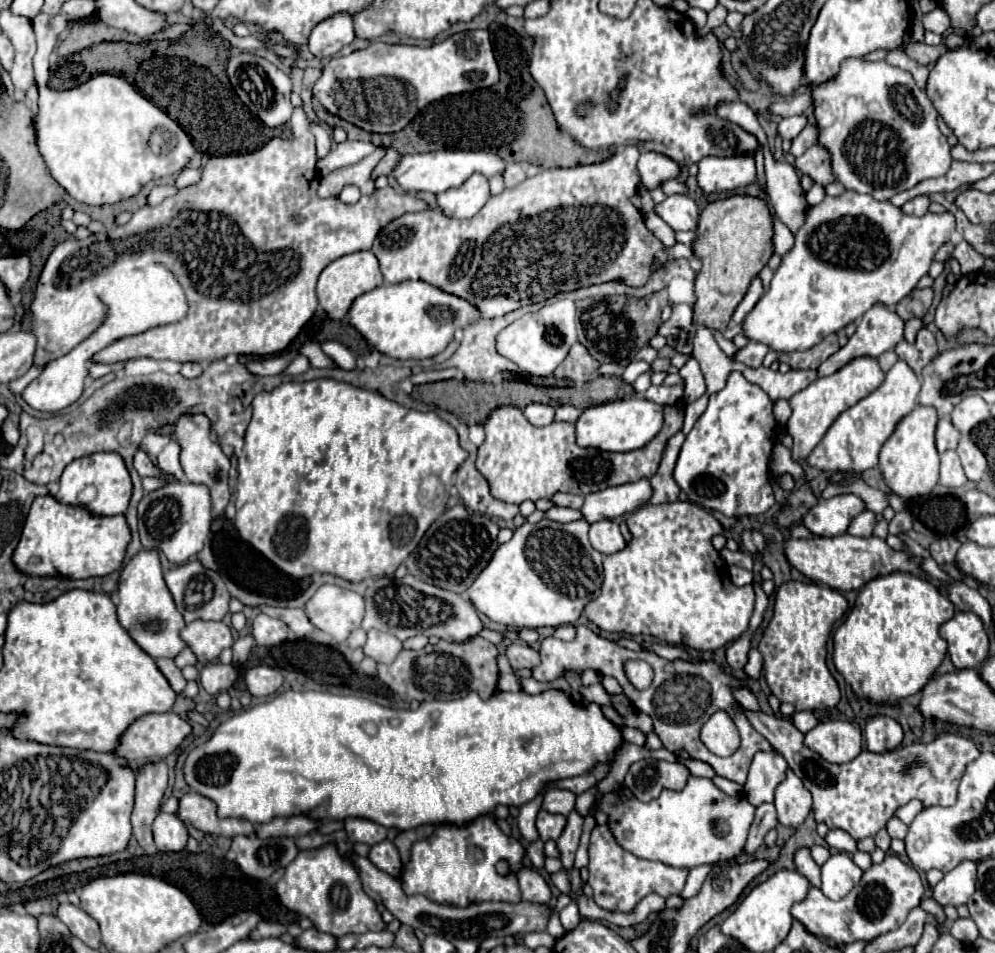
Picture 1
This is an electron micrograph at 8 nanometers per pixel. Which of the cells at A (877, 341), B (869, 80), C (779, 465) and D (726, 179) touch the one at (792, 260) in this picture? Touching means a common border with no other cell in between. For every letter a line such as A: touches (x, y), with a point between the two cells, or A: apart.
A: touches (873, 306)
B: touches (868, 194)
C: apart
D: apart

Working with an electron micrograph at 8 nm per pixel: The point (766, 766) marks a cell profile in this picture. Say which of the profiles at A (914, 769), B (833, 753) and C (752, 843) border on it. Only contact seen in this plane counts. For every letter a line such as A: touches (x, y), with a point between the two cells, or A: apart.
A: touches (781, 754)
B: apart
C: touches (764, 802)

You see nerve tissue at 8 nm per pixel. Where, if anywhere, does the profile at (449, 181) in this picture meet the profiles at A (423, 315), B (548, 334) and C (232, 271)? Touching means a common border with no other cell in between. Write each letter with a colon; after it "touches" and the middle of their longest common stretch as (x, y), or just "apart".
A: apart
B: apart
C: touches (410, 192)

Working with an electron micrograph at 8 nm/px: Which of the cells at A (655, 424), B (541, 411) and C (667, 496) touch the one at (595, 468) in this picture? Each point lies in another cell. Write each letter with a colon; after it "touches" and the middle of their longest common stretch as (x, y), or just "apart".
A: touches (618, 451)
B: touches (532, 423)
C: touches (662, 454)

